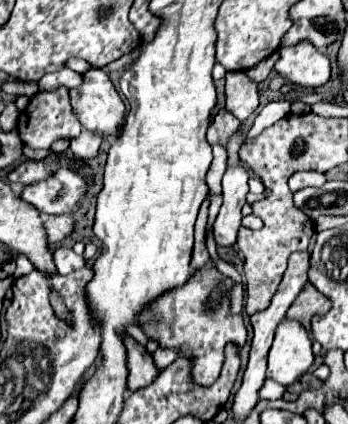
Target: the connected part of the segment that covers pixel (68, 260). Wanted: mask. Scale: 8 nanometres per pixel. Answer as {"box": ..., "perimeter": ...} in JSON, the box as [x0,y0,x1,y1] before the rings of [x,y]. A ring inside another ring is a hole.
{"box":[54,248,84,276],"perimeter":[[[56,248],[54,250],[54,264],[56,264],[56,272],[62,276],[68,276],[80,268],[84,268],[84,258],[74,254],[72,248]]]}

